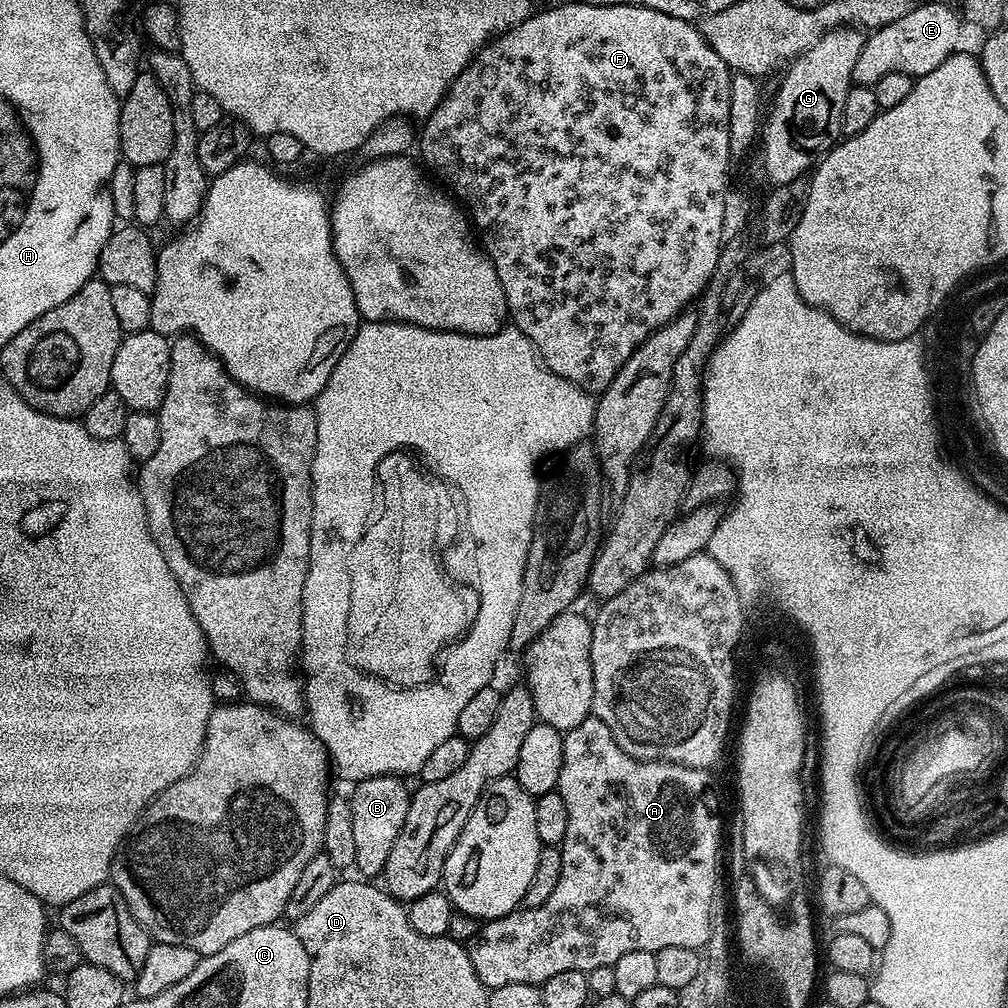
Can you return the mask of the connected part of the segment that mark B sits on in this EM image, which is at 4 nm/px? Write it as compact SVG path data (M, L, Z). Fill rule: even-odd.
M400 778L361 779L350 795L352 817L354 818L354 862L355 871L364 878L376 878L394 850L394 842L406 822L406 810L410 810L412 792Z

